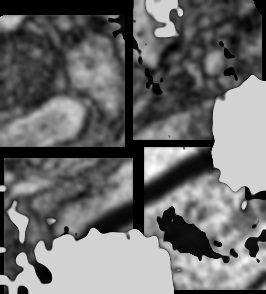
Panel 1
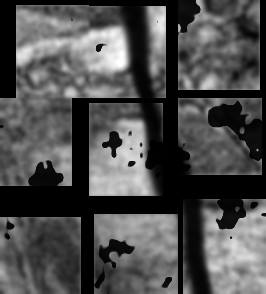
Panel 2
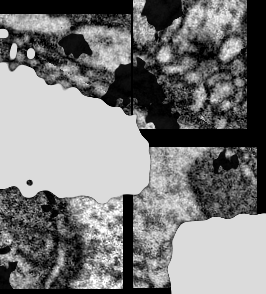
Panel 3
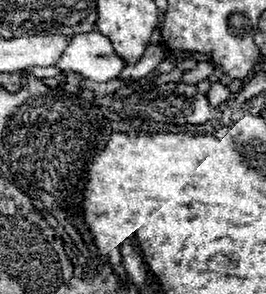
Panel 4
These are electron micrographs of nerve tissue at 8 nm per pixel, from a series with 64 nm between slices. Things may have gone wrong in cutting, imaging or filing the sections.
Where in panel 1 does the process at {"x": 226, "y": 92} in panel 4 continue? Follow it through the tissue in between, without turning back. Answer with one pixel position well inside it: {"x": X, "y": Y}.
{"x": 216, "y": 62}

